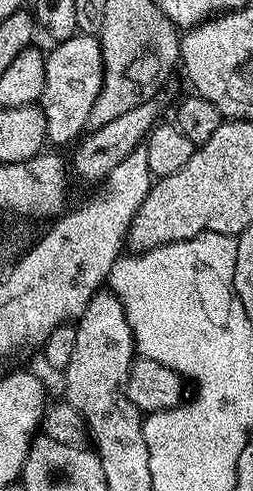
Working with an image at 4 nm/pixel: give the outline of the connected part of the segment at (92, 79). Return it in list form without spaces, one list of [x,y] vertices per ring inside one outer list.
[[[77,35],[53,44],[52,50],[47,50],[44,62],[46,63],[46,87],[42,91],[38,102],[44,111],[46,119],[46,135],[51,144],[64,145],[67,141],[75,142],[85,132],[88,123],[88,112],[94,107],[94,99],[98,99],[98,91],[102,87],[104,78],[104,64],[100,62],[100,43],[95,36]]]

